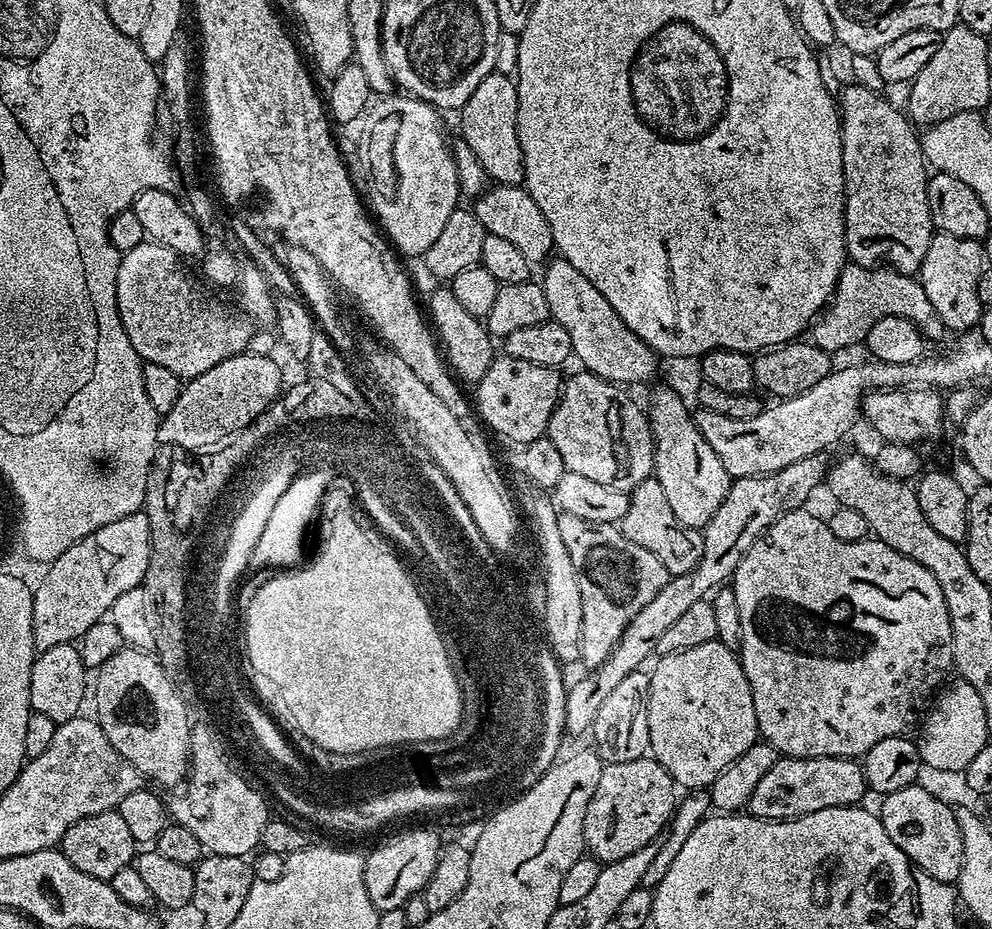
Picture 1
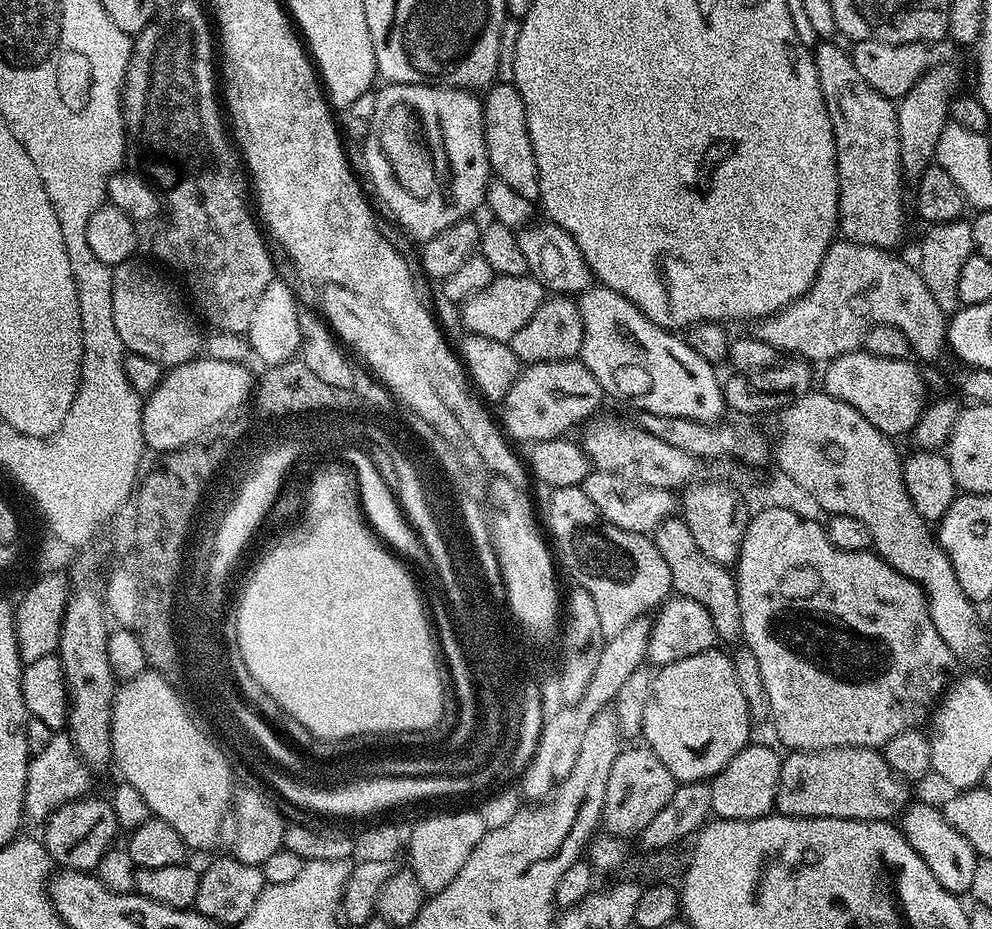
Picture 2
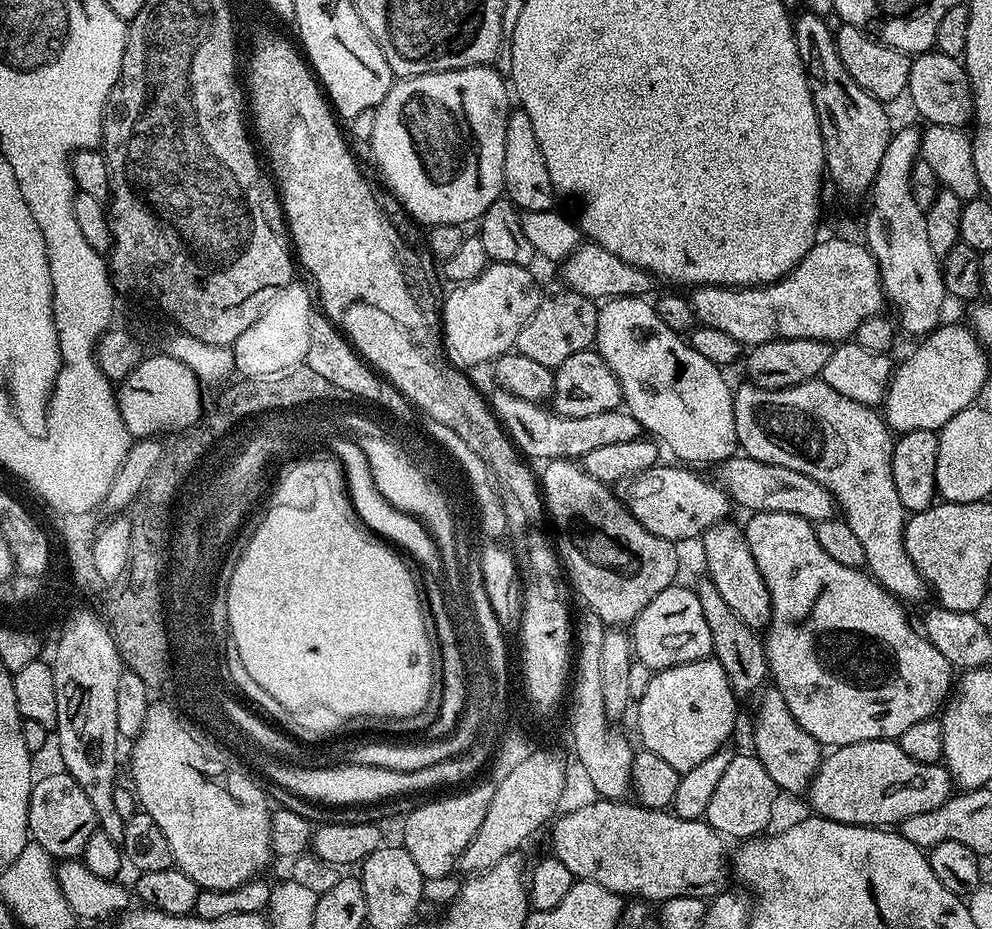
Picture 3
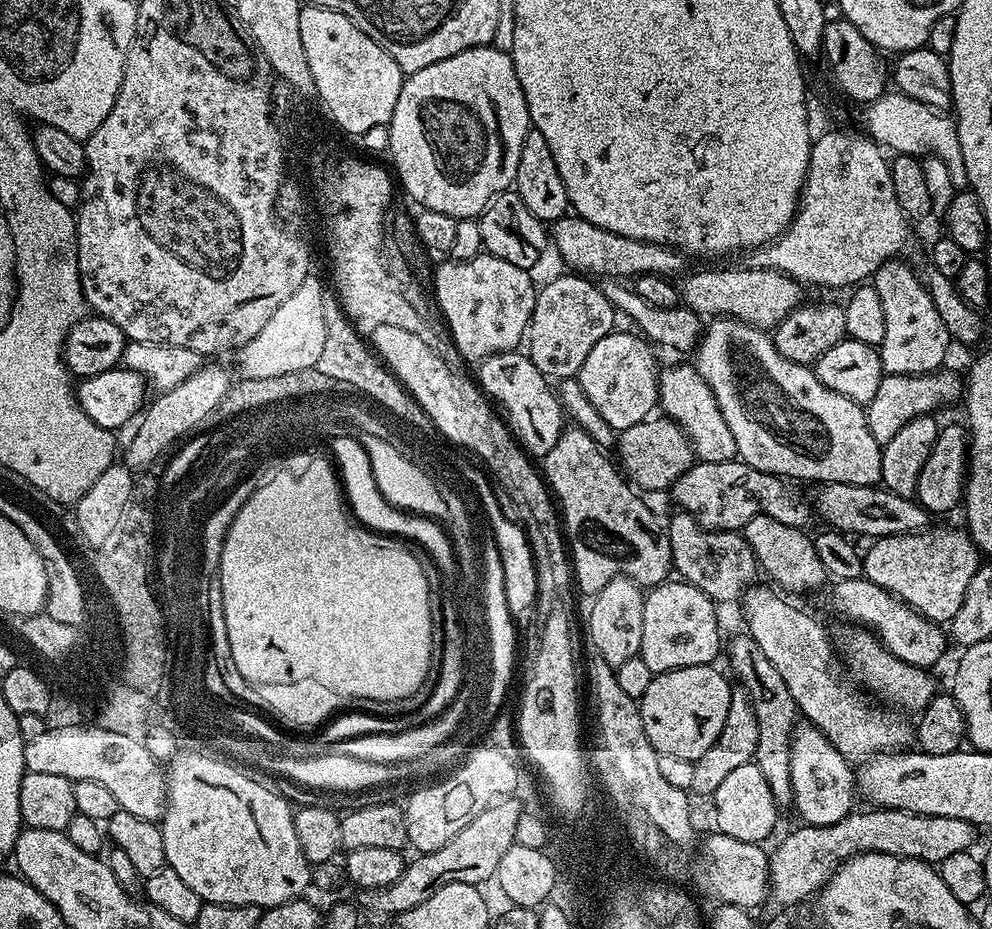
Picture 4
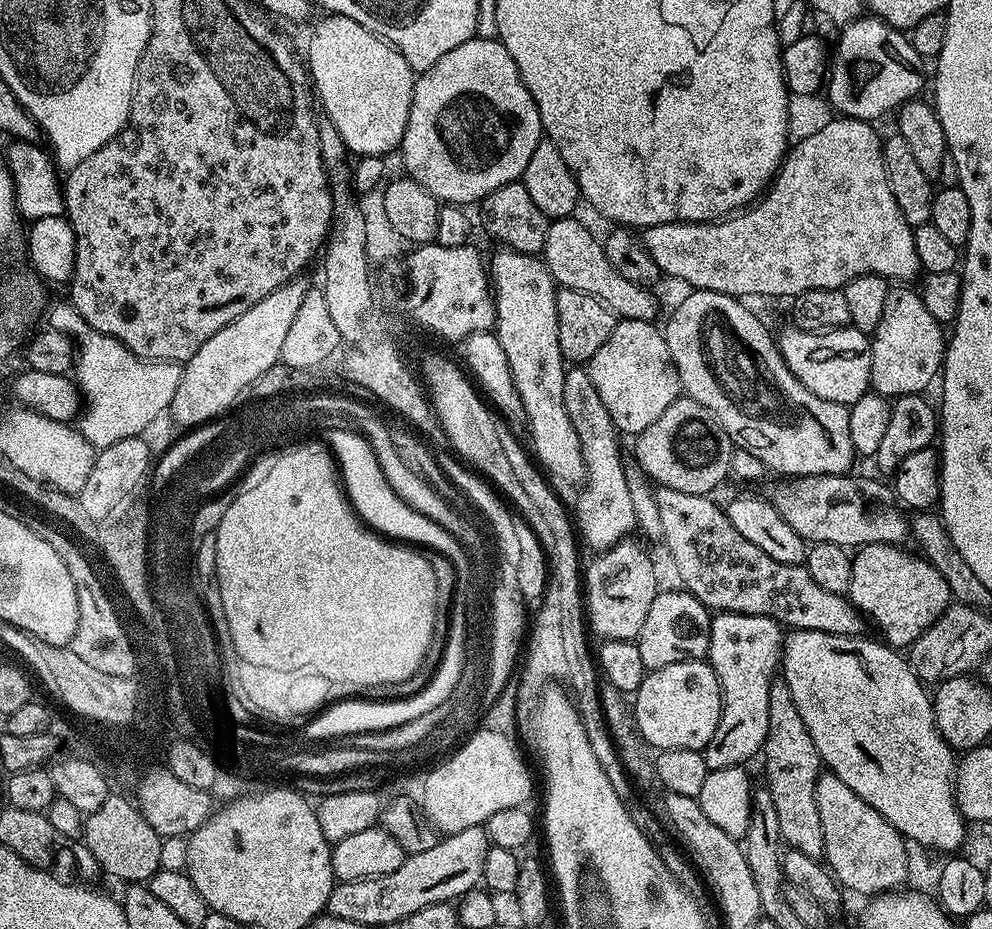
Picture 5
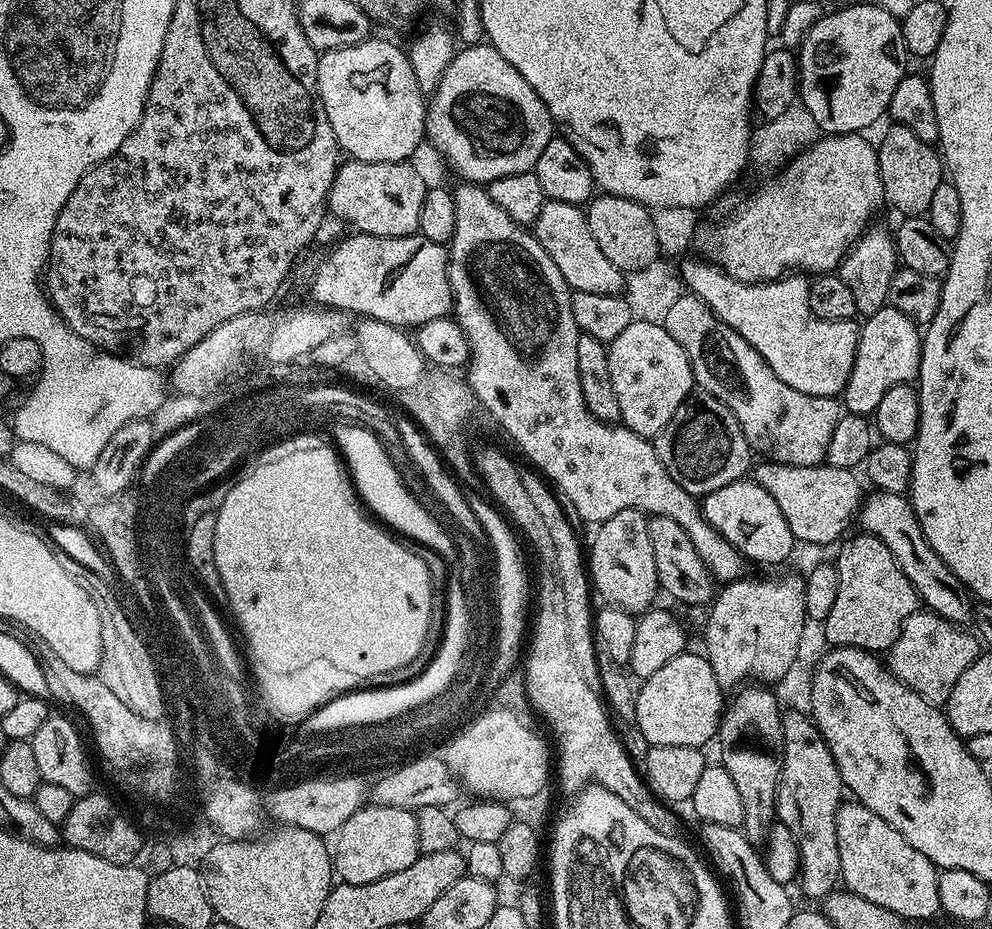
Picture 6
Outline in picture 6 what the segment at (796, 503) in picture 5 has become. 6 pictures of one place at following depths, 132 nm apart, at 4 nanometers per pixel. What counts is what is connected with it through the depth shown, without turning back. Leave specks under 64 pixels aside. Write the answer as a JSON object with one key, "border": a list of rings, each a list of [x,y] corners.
{"border":[[[873,491],[863,497],[863,503],[858,511],[859,531],[869,536],[876,536],[890,550],[896,559],[896,564],[910,578],[919,603],[925,609],[952,624],[968,626],[974,620],[974,597],[962,581],[953,574],[950,566],[934,554],[934,546],[922,534],[922,526],[914,514],[909,497],[904,494]]]}

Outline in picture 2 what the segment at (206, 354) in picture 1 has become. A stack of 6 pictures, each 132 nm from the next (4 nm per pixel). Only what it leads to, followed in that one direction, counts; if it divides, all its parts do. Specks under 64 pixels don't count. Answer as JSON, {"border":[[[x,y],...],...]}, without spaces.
{"border":[[[117,264],[112,268],[112,309],[114,310],[114,330],[118,330],[118,338],[122,338],[125,349],[134,354],[146,354],[146,358],[154,358],[154,362],[164,365],[165,369],[176,368],[188,360],[197,359],[196,352],[202,348],[202,336],[192,325],[192,316],[184,309],[176,288],[164,276],[159,276],[148,264]]]}

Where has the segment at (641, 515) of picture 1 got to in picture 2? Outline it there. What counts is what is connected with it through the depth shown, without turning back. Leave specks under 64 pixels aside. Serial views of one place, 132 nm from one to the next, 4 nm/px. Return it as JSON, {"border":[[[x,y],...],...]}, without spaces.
{"border":[[[669,518],[662,521],[656,527],[654,539],[662,558],[666,558],[666,566],[670,566],[672,592],[677,596],[685,596],[698,602],[698,606],[706,606],[714,622],[717,641],[739,641],[742,630],[742,610],[738,606],[735,575],[725,565],[706,558],[706,554],[698,550],[698,542],[694,542],[694,534],[690,534],[683,518]]]}

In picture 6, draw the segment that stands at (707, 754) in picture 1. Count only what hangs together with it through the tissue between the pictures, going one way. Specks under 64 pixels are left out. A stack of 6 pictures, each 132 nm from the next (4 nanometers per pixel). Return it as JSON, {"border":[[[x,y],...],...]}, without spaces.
{"border":[[[685,650],[679,656],[670,658],[662,670],[654,670],[654,674],[643,677],[641,684],[644,685],[639,686],[635,693],[634,724],[649,744],[700,748],[711,736],[713,739],[719,733],[726,696],[718,678],[714,678],[707,656],[695,656],[691,650]]]}

